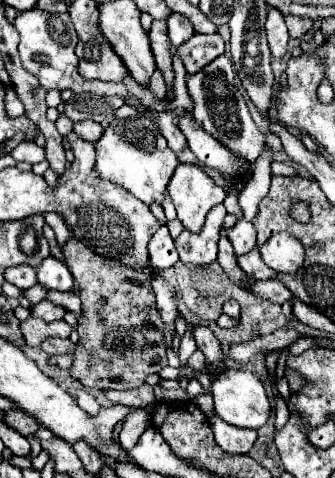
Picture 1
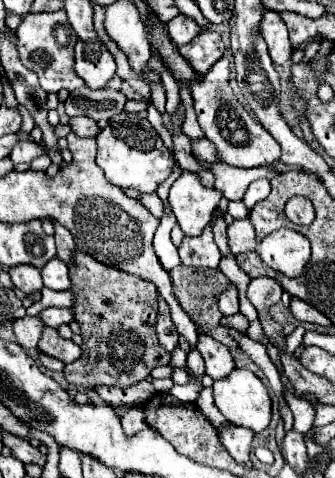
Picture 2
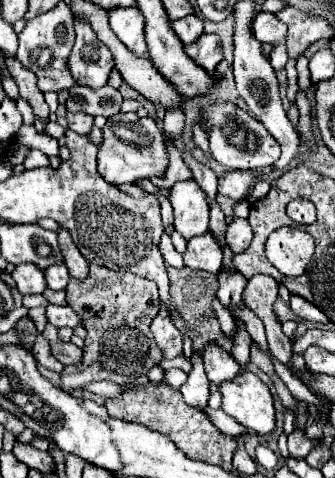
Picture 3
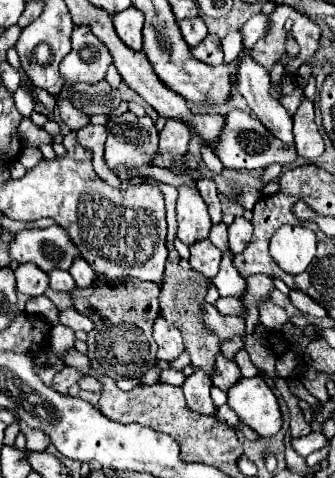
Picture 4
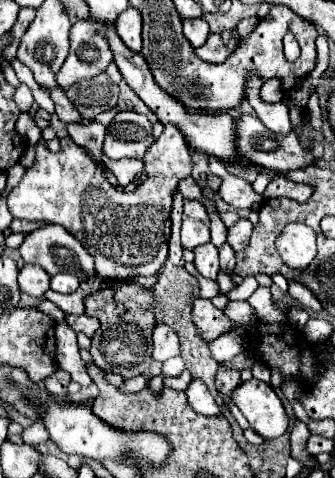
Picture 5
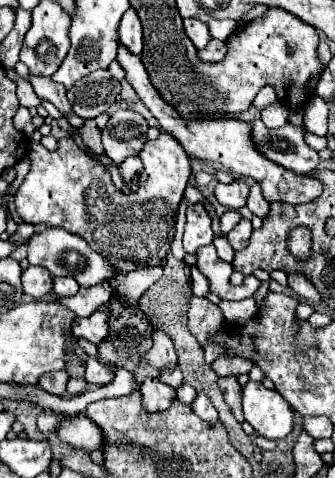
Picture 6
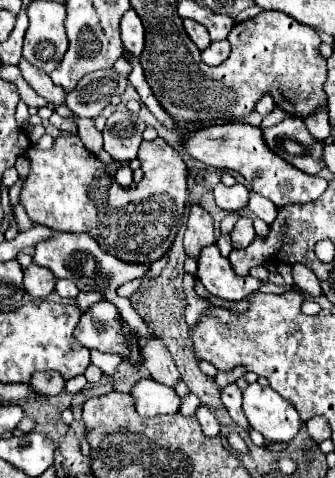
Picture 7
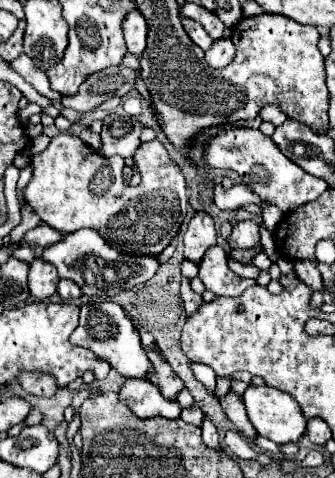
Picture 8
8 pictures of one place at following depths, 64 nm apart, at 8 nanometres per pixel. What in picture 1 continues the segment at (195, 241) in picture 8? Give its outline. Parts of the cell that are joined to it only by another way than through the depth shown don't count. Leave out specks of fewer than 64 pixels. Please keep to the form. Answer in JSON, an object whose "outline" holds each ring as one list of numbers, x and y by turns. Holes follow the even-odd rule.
{"outline":[[180,164,168,184,168,196,176,206,178,220,190,232,200,232,206,214,224,202,226,192,194,164]]}

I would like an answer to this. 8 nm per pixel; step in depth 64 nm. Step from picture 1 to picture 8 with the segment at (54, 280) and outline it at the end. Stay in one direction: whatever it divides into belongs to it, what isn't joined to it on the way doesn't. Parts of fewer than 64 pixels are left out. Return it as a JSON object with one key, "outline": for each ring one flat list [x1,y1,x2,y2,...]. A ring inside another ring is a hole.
{"outline":[[60,280,60,284,58,284,58,294,60,294,64,300,72,300,72,298,80,298,80,296,82,296,82,290,80,290,72,280]]}

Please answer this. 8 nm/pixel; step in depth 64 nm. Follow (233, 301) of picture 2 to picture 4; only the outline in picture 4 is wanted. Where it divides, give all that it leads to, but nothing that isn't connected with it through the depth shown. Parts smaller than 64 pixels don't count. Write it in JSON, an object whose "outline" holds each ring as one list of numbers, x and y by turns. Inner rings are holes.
{"outline":[[232,252,222,254,220,272,212,280,220,292,220,296,238,296,246,288,246,280,238,276,234,264,232,264]]}

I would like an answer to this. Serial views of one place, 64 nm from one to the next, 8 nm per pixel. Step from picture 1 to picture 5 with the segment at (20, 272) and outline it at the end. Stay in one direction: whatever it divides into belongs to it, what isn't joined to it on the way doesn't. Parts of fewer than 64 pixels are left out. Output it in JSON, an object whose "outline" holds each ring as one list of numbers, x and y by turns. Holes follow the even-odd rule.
{"outline":[[24,266,18,274,18,284,20,290,34,296,34,298,42,298,44,292,50,288,50,274,44,272,44,268,40,266]]}

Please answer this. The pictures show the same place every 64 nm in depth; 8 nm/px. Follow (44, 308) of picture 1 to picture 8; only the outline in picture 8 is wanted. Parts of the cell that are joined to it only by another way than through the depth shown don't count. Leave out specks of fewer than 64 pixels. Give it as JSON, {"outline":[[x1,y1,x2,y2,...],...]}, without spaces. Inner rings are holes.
{"outline":[[96,300,96,302,80,306,80,324,72,332,70,342,74,346,92,350,98,358,106,360,114,370,118,370,118,374,126,378,148,378,148,374,154,370,132,320,126,316,126,312,118,304,110,300]]}

